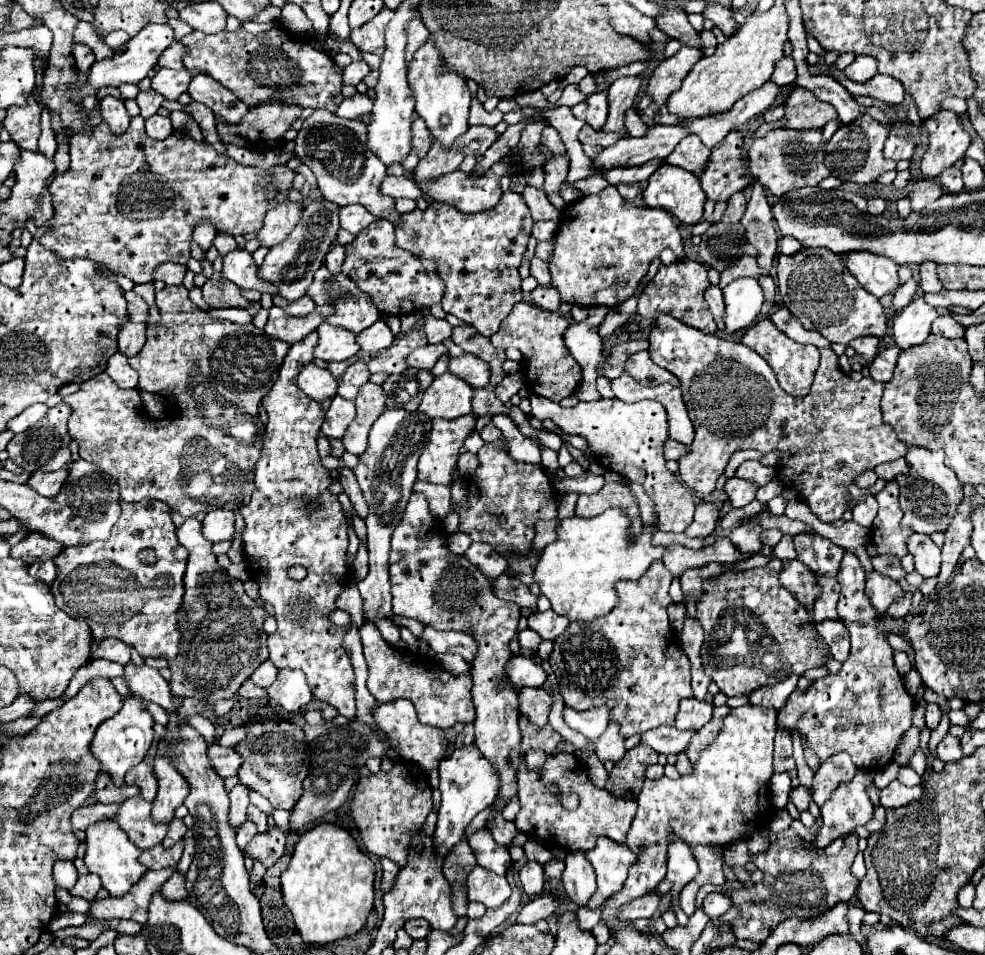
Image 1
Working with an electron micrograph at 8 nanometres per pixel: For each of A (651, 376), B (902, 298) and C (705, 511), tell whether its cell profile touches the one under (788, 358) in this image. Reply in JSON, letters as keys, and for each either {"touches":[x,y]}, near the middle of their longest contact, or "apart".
{"A":"apart","B":"apart","C":"apart"}

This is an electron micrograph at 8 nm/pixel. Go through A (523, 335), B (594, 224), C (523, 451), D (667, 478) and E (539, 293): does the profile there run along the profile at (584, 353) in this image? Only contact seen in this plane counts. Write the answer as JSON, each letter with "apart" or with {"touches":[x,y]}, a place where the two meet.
{"A":{"touches":[573,357]},"B":{"touches":[598,305]},"C":"apart","D":{"touches":[589,400]},"E":"apart"}

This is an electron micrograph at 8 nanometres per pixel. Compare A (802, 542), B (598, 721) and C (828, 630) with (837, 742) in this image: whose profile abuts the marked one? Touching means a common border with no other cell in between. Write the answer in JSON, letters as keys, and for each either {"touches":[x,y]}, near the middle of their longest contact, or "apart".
{"A":{"touches":[839,564]},"B":"apart","C":{"touches":[848,635]}}

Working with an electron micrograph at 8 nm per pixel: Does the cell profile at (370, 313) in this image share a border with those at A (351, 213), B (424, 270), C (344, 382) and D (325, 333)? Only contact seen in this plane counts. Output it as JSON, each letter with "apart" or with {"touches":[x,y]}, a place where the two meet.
{"A":"apart","B":{"touches":[362,291]},"C":"apart","D":{"touches":[341,327]}}

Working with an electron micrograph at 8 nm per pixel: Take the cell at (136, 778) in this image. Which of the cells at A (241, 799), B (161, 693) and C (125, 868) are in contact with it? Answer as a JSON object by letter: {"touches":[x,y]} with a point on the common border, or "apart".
{"A":"apart","B":"apart","C":"apart"}

